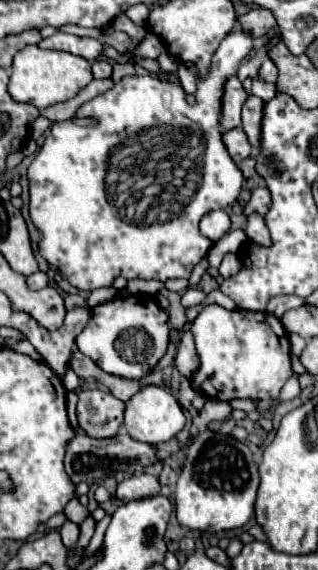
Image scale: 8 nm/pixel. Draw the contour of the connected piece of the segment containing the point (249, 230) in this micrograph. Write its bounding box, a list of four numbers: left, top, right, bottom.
[246,214,270,246]

